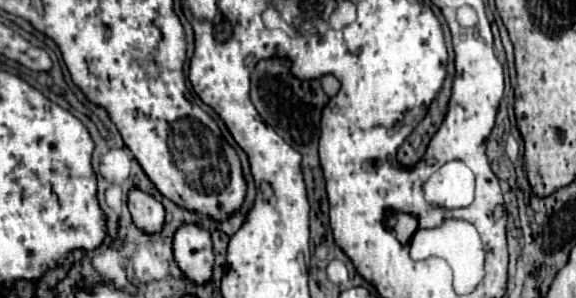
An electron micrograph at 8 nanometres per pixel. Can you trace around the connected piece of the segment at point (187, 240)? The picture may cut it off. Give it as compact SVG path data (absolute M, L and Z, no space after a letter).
M183 223L173 235L173 255L191 281L209 281L213 271L213 243L205 227Z

